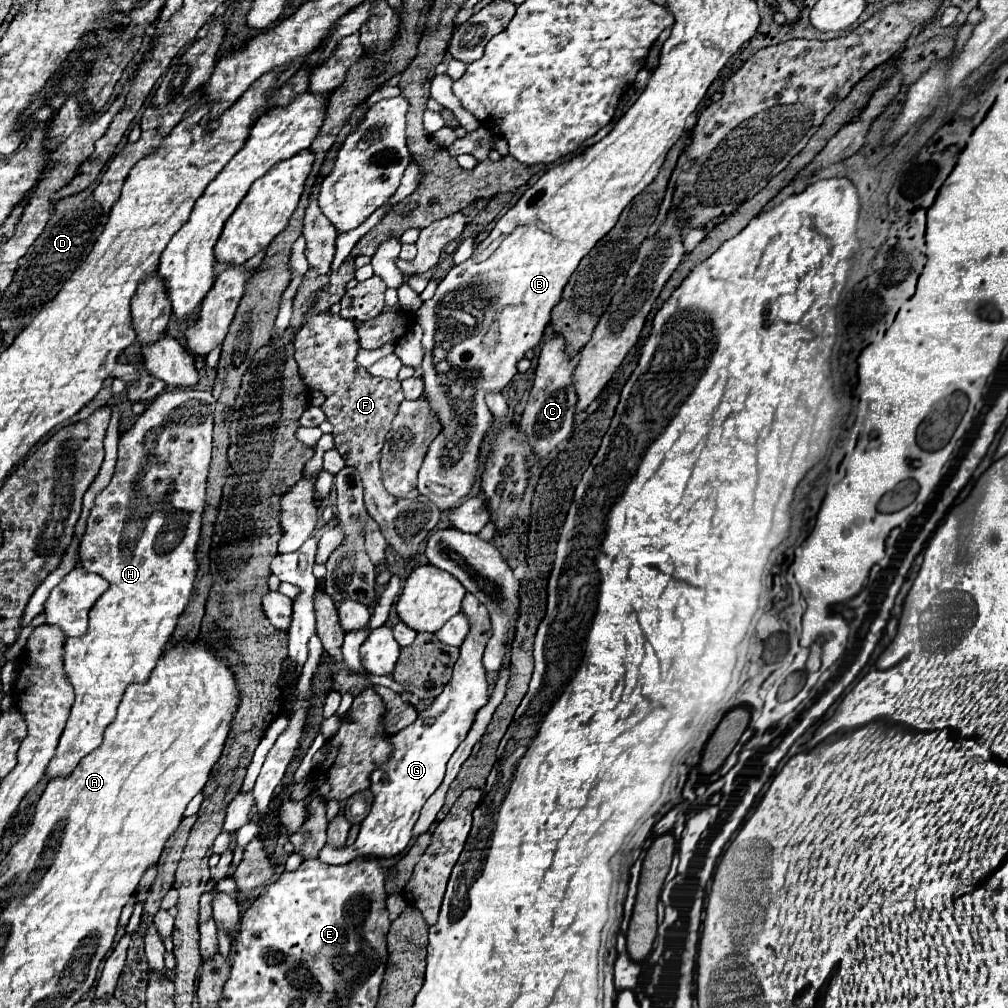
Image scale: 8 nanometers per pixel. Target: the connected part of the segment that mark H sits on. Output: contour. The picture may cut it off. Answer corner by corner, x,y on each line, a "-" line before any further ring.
185,388
163,392
119,440
115,474
109,486
101,490
93,502
79,548
81,566
103,576
109,582
109,590
93,604
89,612
87,634
83,638
65,640
63,670
75,690
75,702
67,726
59,738
55,756
47,766
47,780
67,778
77,768
79,760
101,744
105,728
117,716
117,706
123,698
125,686
149,680
151,670
155,668
175,630
179,614
189,602
197,572
195,548
201,530
201,514
205,508
215,404
217,402
213,394
203,390

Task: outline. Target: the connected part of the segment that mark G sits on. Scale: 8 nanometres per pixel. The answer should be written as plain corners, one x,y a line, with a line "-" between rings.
471,592
465,594
461,612
469,620
469,634
461,644
461,656
453,668
453,676
445,686
443,694
433,700
429,708
425,708
413,724
399,730
389,738
393,752
387,762
383,762
369,778
371,778
371,792
375,796
371,812
361,822
361,832
353,846
333,848
323,846
319,852
319,860
325,864
347,864
357,856
379,856
391,858
401,854
413,838
413,826
419,818
419,812
425,800
439,788
445,776
445,766
453,756
459,742
465,740
471,724
475,720
475,712
483,708
489,700
489,682
487,670
483,668
483,652
485,644
491,638
491,622
489,612
475,600

